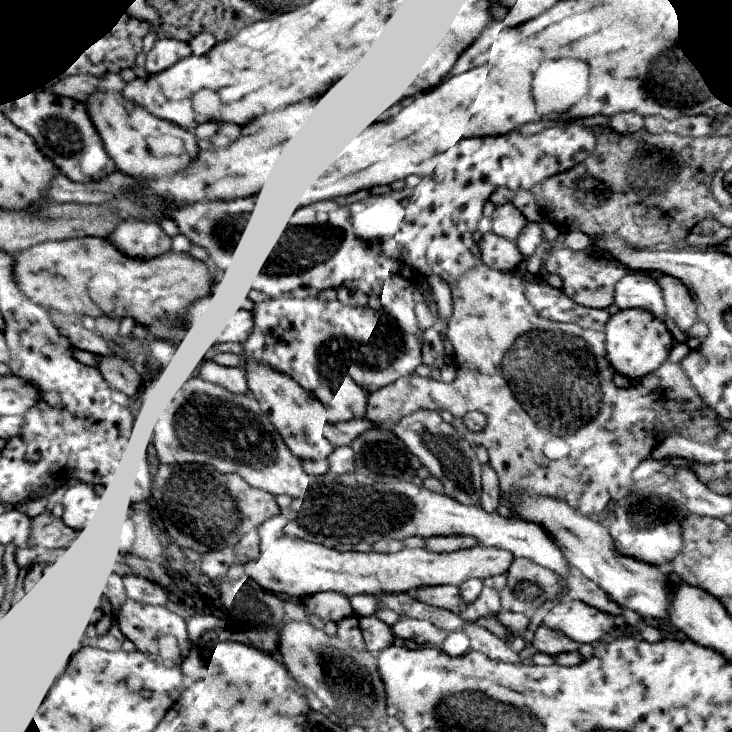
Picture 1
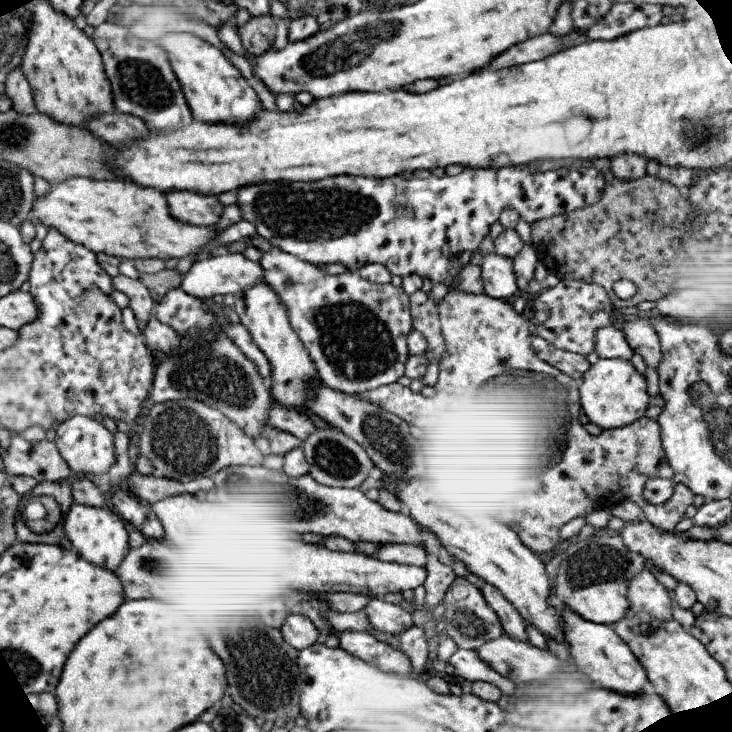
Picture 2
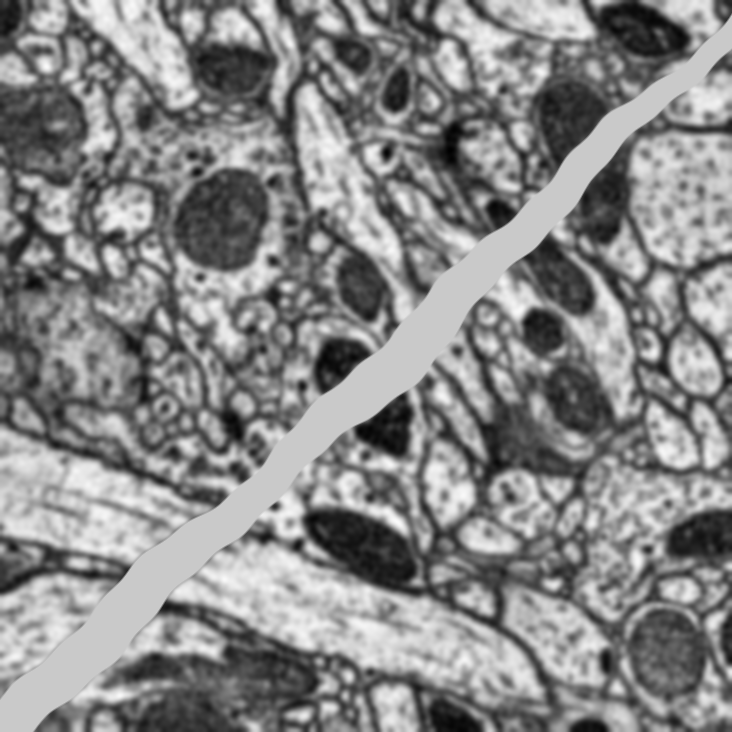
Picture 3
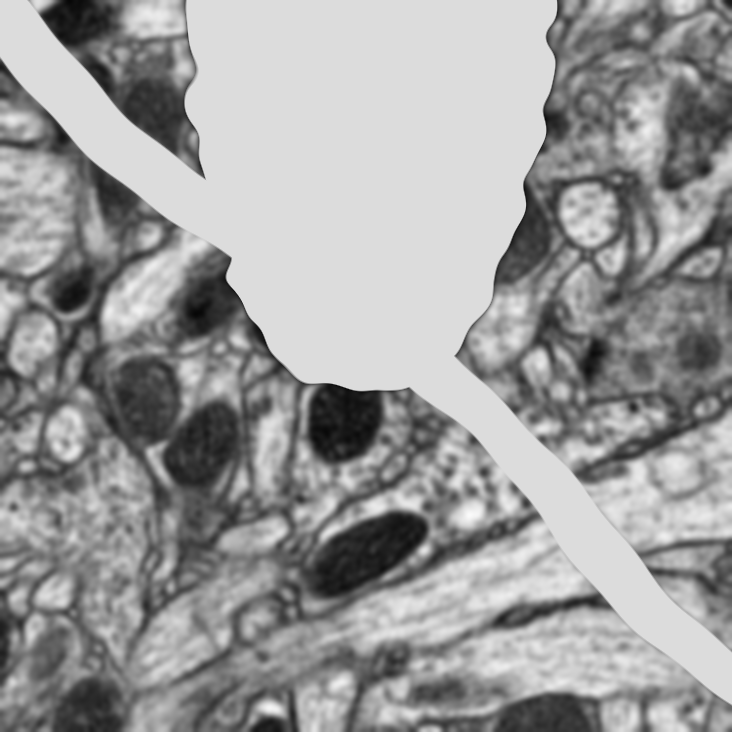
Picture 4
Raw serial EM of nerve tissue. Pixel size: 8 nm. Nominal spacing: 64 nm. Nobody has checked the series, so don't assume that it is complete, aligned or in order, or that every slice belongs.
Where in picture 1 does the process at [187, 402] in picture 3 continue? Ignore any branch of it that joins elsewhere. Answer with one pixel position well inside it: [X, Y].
[498, 254]

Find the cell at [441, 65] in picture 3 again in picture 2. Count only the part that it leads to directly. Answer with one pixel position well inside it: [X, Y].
[364, 648]

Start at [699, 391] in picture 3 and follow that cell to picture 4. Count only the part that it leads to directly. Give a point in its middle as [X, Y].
[34, 340]

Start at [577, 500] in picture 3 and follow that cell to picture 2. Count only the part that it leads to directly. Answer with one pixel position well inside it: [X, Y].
[139, 303]

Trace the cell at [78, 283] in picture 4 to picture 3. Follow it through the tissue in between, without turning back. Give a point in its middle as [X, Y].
[665, 291]

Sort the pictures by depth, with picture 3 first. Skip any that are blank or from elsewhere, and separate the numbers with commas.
3, 2, 4, 1

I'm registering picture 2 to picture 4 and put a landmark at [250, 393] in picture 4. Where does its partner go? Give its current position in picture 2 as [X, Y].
[282, 405]

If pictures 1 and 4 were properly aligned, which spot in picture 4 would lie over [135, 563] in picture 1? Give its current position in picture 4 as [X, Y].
[61, 394]

